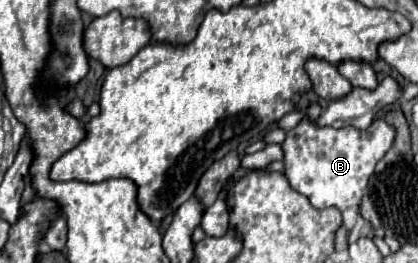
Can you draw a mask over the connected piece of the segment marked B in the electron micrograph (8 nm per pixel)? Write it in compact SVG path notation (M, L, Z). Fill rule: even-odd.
M305 118L297 128L287 132L287 140L283 142L285 176L297 192L309 198L313 208L335 206L343 212L361 202L375 164L393 146L395 136L395 126L387 124L385 120L375 120L363 134L355 128L319 128Z

